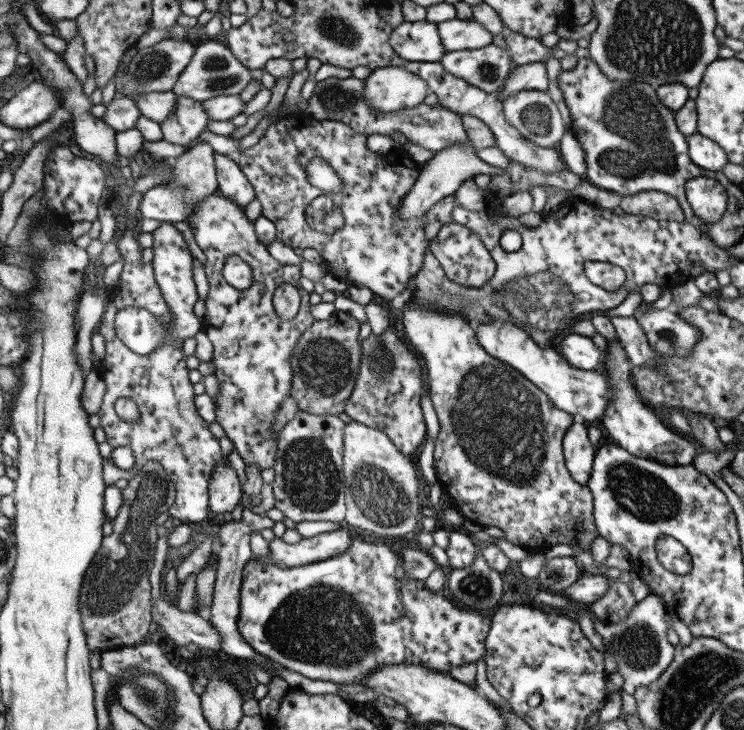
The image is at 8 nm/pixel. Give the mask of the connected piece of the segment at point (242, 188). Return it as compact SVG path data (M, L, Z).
M215 152L215 167L219 191L230 202L245 208L256 198L253 186L233 156Z

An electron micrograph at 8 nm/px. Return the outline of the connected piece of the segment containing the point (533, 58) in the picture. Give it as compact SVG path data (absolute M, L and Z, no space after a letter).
M503 26L502 35L511 59L519 66L529 62L543 62L549 56L549 48L542 44L540 39L524 36L506 26Z

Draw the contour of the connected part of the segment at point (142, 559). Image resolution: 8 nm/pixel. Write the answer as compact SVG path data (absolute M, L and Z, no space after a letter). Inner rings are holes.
M148 461L121 493L122 506L111 520L113 533L103 537L101 547L84 575L80 594L79 613L90 651L123 648L147 639L153 620L148 578L154 566L156 544L160 542L156 518L162 512L169 512L177 492L163 466Z

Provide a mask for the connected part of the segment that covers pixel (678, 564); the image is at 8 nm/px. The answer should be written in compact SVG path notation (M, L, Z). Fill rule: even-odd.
M661 537L655 544L658 562L670 572L687 575L693 567L688 549L675 538Z

